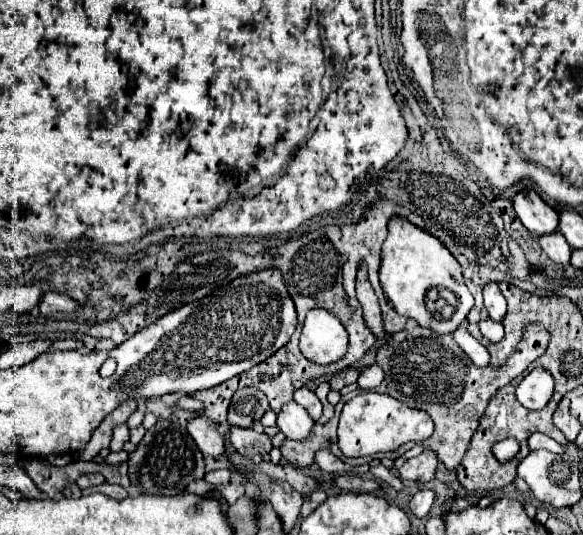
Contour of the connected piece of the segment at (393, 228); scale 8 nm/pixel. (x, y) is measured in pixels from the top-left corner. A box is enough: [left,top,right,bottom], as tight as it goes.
[380,218,474,334]

